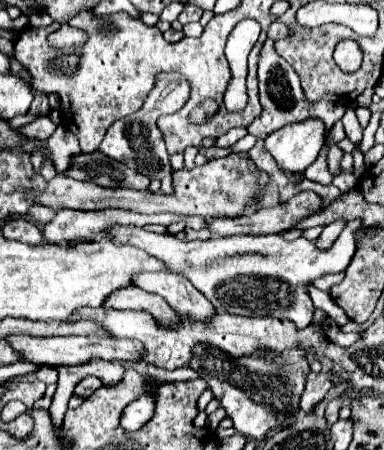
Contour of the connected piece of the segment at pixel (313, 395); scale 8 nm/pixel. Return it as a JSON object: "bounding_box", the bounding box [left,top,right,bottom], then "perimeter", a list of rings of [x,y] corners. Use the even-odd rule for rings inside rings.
{"bounding_box":[300,374,332,412],"perimeter":[[[310,374],[306,378],[306,386],[304,386],[304,392],[302,392],[302,398],[300,398],[300,408],[304,412],[308,412],[316,402],[320,402],[324,398],[324,394],[330,388],[332,386],[326,380],[326,376],[322,376],[322,374]]]}

